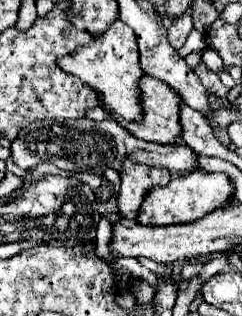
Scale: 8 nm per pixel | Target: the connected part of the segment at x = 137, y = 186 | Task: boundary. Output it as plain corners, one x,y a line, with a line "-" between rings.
126,159
122,167
122,183
116,199
118,201
116,213
120,217
136,219
144,197
154,187
164,187
170,181
172,181
172,175
168,169
154,169
154,167
132,163
130,159

